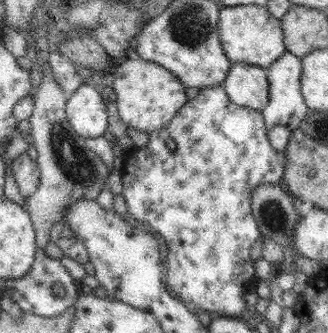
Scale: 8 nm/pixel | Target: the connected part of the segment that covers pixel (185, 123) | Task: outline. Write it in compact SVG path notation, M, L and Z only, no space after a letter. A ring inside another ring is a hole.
M222 84L205 87L195 98L187 100L165 127L148 134L145 148L135 147L123 156L122 196L128 212L141 226L159 233L165 241L169 291L193 309L208 311L213 316L252 314L243 295L255 291L253 285L260 281L249 250L261 233L252 214L251 194L261 184L278 184L285 167L283 153L276 153L269 143L261 110L231 103ZM167 139L175 142L174 151L167 147Z

